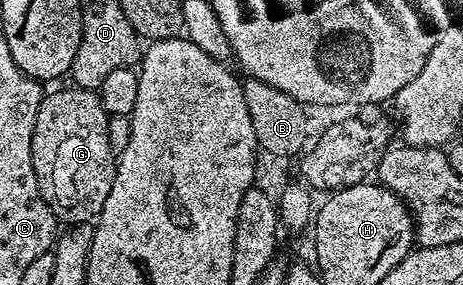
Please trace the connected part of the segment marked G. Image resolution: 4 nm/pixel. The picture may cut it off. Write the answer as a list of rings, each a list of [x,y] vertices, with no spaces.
[[[67,88],[49,92],[38,107],[32,162],[42,199],[54,211],[57,222],[71,227],[95,222],[102,207],[106,207],[110,187],[114,187],[118,157],[110,147],[109,115],[102,107],[99,92]]]

